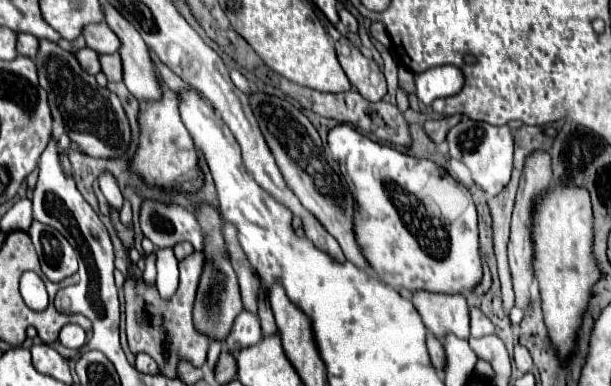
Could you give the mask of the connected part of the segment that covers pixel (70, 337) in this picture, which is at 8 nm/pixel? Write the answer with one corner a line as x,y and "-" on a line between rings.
69,324
69,326
65,326
65,328
61,330
59,340
61,340
61,344
67,346
67,348
81,350
81,348
85,346
85,342
87,342
87,332
85,332
81,326
77,326
77,324
75,324
75,326

